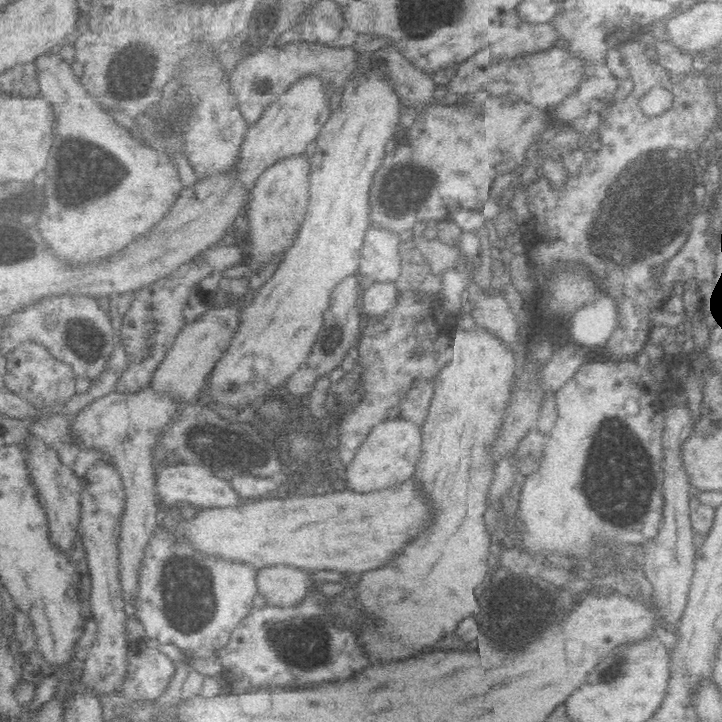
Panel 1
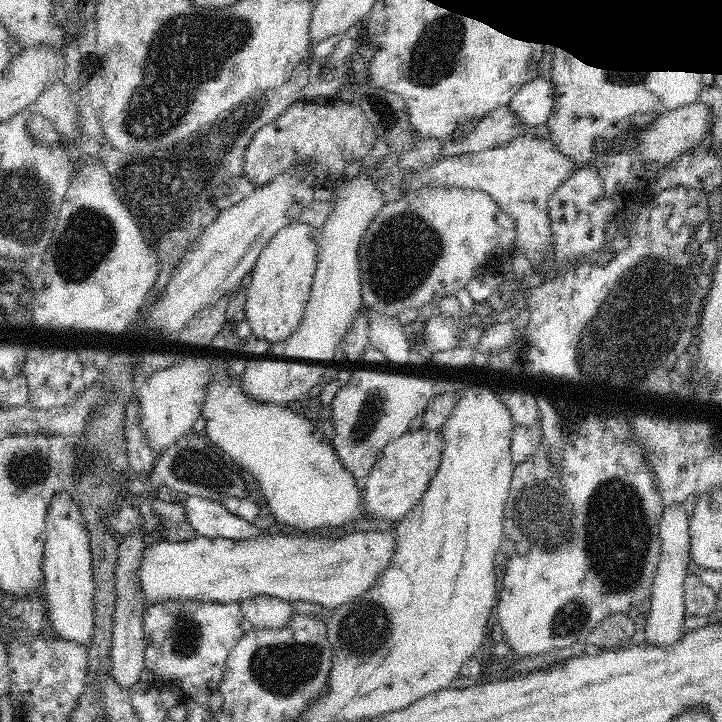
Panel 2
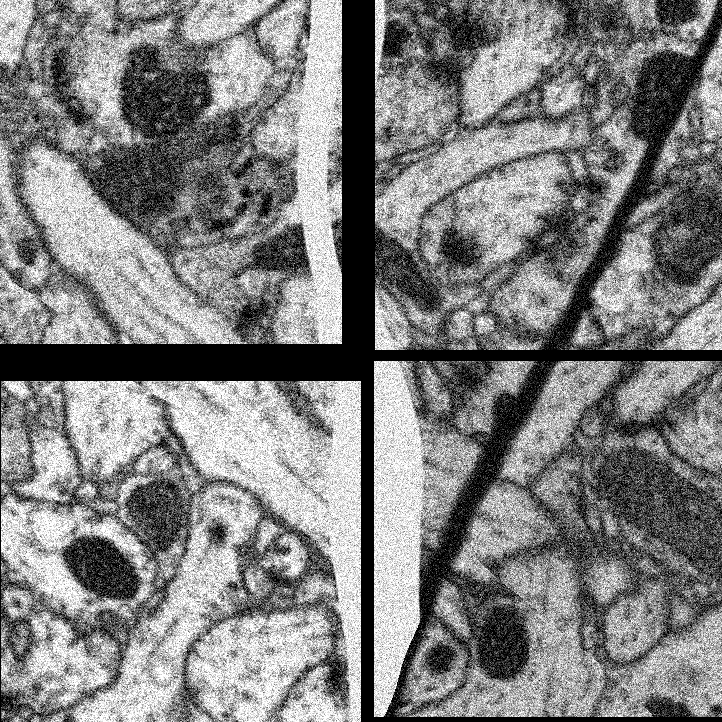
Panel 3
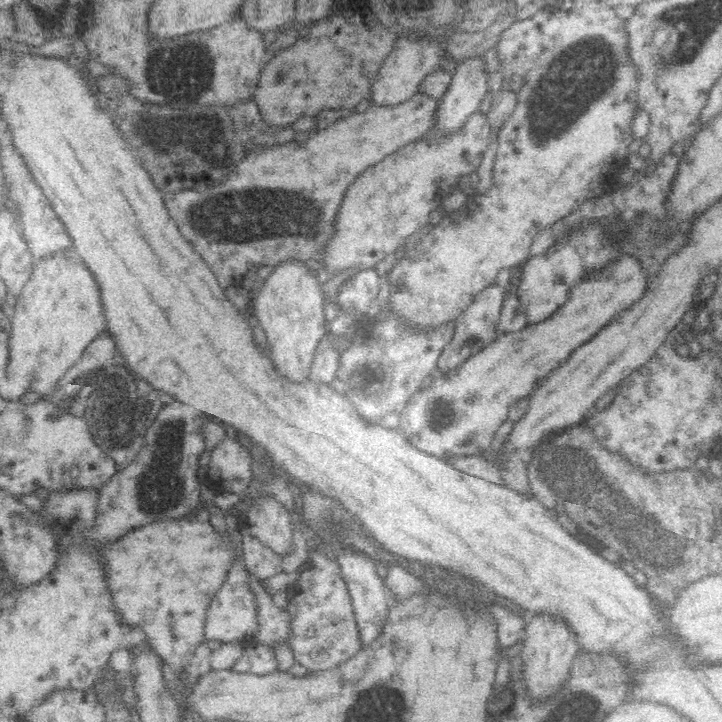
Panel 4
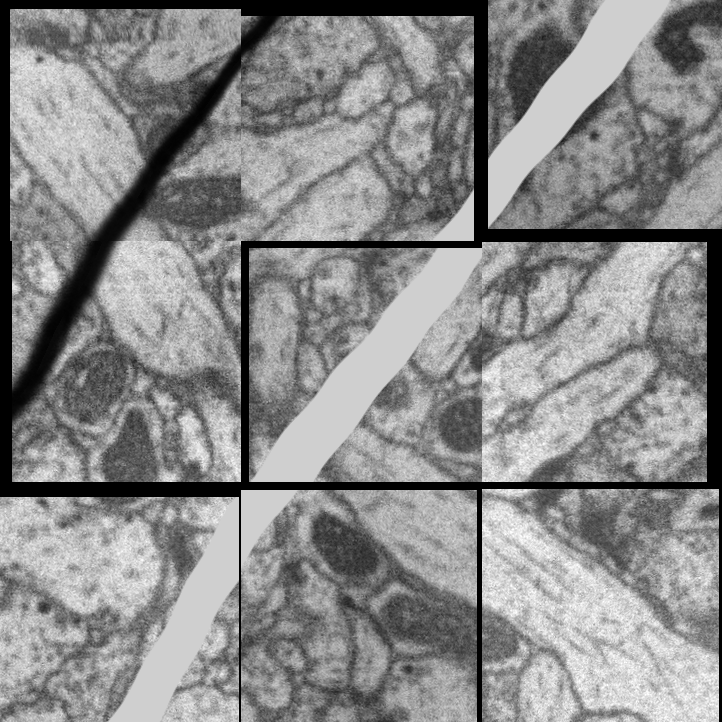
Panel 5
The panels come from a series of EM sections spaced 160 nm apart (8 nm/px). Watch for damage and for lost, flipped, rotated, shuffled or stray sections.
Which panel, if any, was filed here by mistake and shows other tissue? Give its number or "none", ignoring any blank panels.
none

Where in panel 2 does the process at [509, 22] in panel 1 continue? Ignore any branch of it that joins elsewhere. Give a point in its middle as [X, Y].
[498, 128]

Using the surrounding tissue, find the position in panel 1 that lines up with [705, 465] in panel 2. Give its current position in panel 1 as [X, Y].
[699, 411]

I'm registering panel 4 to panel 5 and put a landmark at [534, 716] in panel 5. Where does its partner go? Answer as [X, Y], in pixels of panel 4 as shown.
[533, 701]

